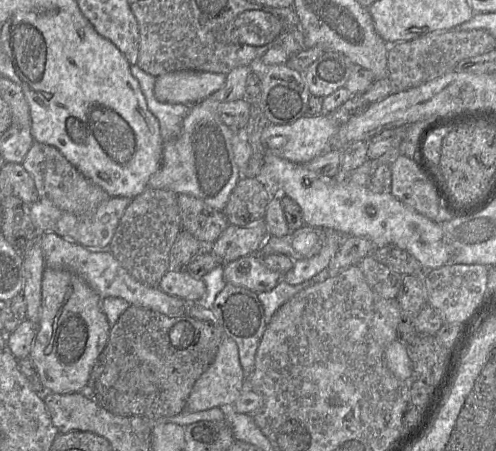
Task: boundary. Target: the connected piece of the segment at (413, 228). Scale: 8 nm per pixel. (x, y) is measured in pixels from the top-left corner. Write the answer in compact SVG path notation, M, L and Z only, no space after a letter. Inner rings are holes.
M265 153L260 174L255 178L270 193L271 188L278 189L280 195L295 200L302 210L305 225L334 229L344 236L366 237L375 244L375 247L395 245L409 252L424 270L440 268L450 262L450 247L445 240L440 224L406 206L394 197L391 192L378 193L369 186L355 184L346 177L325 178L310 171L303 164L293 163L272 153Z

